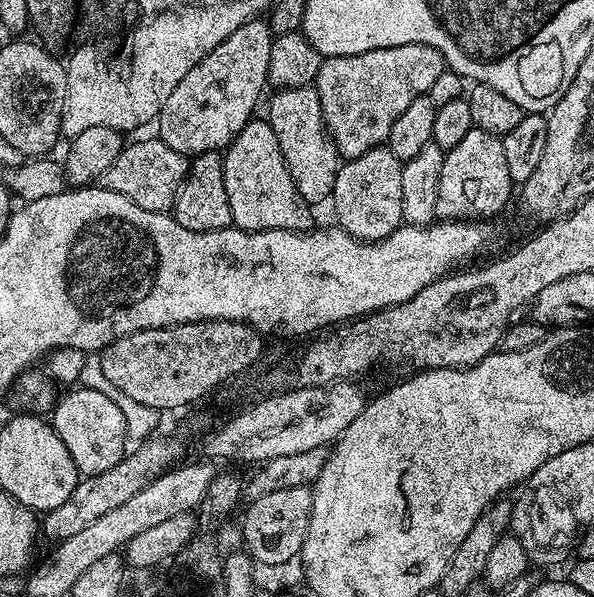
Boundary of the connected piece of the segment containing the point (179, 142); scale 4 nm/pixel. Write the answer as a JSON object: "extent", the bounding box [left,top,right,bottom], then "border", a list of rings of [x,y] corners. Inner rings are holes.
{"extent":[155,16,274,156],"border":[[[258,16],[235,28],[223,44],[219,44],[167,96],[161,114],[155,119],[156,133],[175,152],[196,156],[212,150],[221,152],[232,142],[233,137],[254,117],[253,109],[261,98],[261,89],[266,89],[267,68],[271,60],[271,44],[274,33],[264,17]]]}

